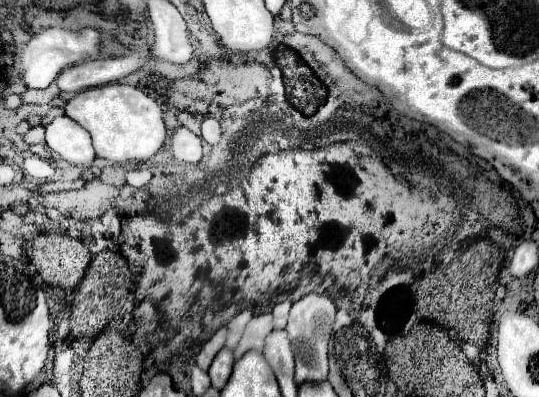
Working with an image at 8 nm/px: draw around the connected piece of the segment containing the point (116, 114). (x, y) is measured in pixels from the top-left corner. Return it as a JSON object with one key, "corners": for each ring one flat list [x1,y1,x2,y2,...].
{"corners":[[109,83,81,91,65,105,65,113,91,133,97,157,113,163,143,163,151,159,167,139,161,105,131,85]]}

